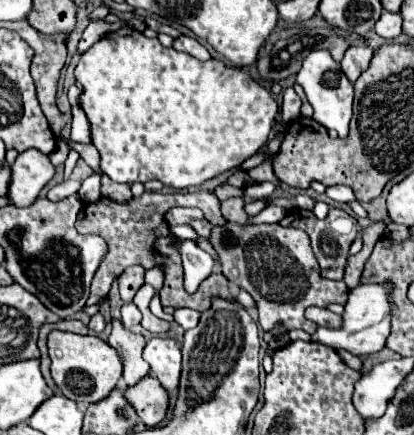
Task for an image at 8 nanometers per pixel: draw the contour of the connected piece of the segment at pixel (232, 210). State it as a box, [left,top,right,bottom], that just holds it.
[222,198,248,224]

